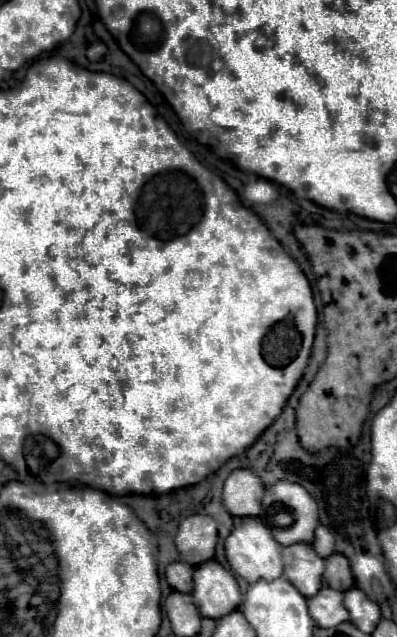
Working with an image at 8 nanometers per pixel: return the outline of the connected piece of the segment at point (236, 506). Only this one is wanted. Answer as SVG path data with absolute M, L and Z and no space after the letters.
M233 470L223 486L223 504L231 516L259 516L263 482L249 470Z

